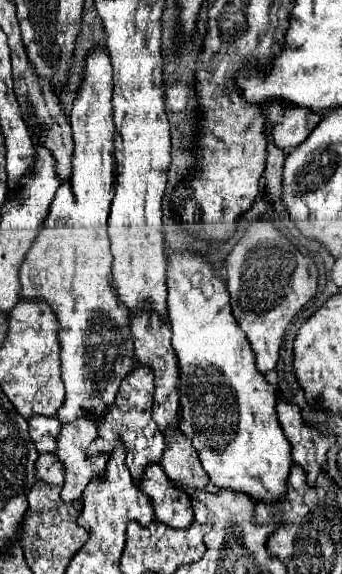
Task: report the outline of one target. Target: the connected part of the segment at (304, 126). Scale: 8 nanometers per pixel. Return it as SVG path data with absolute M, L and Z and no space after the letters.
M295 106L285 108L281 122L273 124L271 138L277 148L291 152L311 134L311 130L319 124L319 120L321 120L321 114L315 114L307 108L295 108Z

